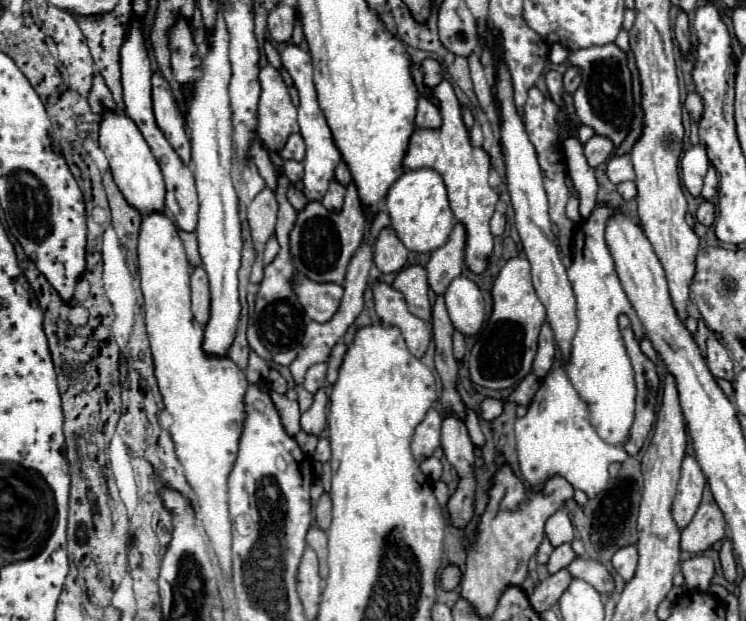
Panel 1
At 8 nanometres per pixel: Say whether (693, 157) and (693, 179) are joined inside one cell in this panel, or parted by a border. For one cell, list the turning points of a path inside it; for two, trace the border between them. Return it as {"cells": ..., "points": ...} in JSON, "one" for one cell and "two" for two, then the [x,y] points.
{"cells":"one","points":[[687,176]]}

